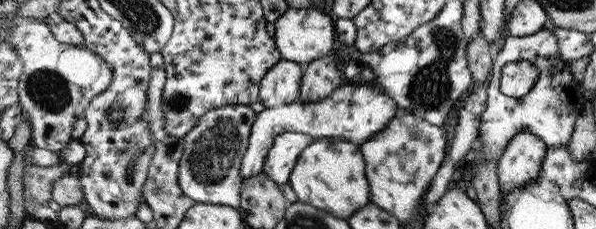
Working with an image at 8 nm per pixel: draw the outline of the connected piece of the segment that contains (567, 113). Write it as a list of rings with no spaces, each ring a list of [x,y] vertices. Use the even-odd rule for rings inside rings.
[[[544,27],[535,34],[524,37],[509,35],[500,53],[494,56],[492,74],[487,86],[487,106],[480,117],[480,128],[474,147],[477,152],[480,152],[476,159],[480,158],[484,161],[500,159],[512,139],[524,131],[538,136],[548,148],[568,145],[574,133],[576,118],[580,115],[574,99],[578,85],[570,85],[576,82],[574,75],[570,73],[570,65],[564,61],[555,30]],[[511,61],[530,61],[538,68],[539,75],[535,86],[520,99],[507,96],[500,91],[502,67]]]

